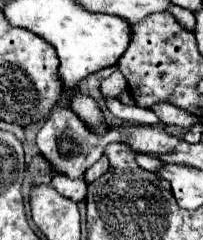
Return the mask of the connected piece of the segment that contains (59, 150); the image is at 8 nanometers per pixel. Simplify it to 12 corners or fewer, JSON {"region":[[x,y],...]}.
{"region":[[54,107],[36,137],[40,155],[80,179],[118,131],[90,133],[72,109]]}

